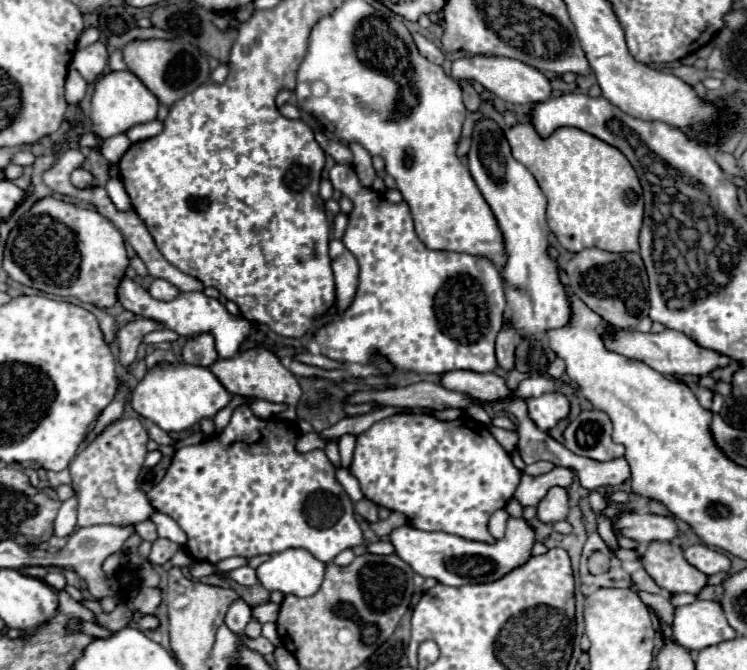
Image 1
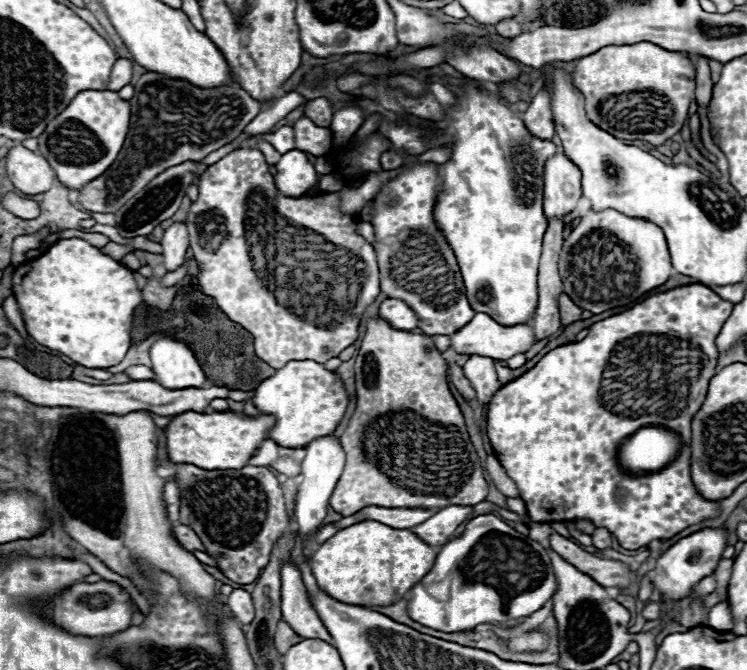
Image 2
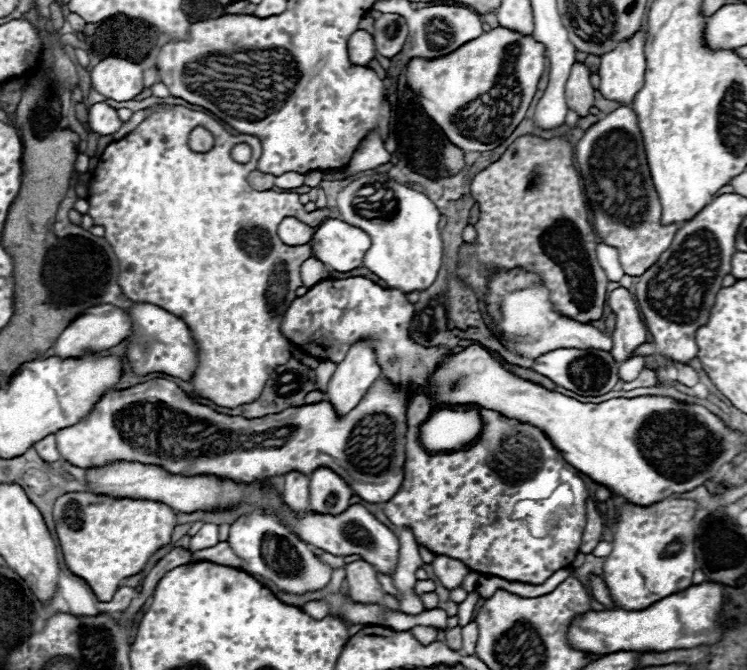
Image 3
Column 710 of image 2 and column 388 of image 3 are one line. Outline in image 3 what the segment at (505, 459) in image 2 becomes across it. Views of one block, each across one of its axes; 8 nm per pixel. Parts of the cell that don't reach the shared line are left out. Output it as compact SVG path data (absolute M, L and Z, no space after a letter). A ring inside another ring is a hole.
M356 276L356 278L346 278L346 280L322 280L316 286L312 286L304 296L296 298L282 322L282 334L294 342L296 346L300 346L302 350L306 350L308 354L312 354L318 360L332 360L332 362L342 362L346 352L350 350L350 346L362 338L372 338L374 340L374 350L378 354L378 364L384 370L384 376L390 378L396 384L408 384L408 382L418 382L422 384L424 378L428 376L428 372L436 366L436 362L444 356L450 354L450 350L442 350L442 348L422 348L418 344L414 344L408 338L408 326L410 320L414 316L414 306L406 300L406 294L400 290L384 290L378 284L374 284L368 278ZM416 394L410 400L406 414L410 426L406 434L408 442L406 442L404 482L400 490L384 504L384 514L390 518L392 524L412 528L414 538L434 554L444 554L454 560L460 560L474 572L526 584L542 584L556 570L568 568L574 556L578 554L582 530L586 524L588 488L580 478L580 472L560 456L560 452L552 446L552 442L546 438L544 432L540 432L530 424L510 420L500 412L486 408L478 410L484 420L484 430L476 442L468 444L464 450L458 452L430 452L418 442L420 422L424 422L432 412L430 400L424 394ZM556 482L568 482L572 486L574 506L570 508L570 512L562 516L560 524L546 538L534 538L528 532L528 528L524 528L524 524L512 520L510 516L512 504L516 504L516 500L524 500L524 496L546 496L548 492L552 492L552 488L556 488Z

